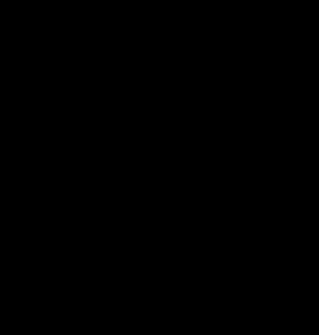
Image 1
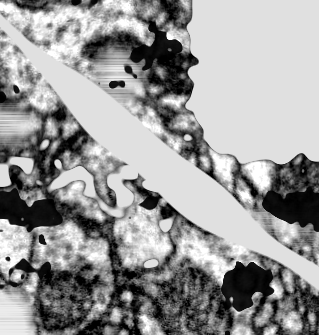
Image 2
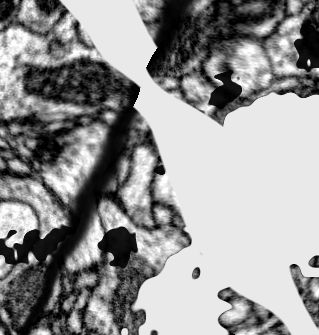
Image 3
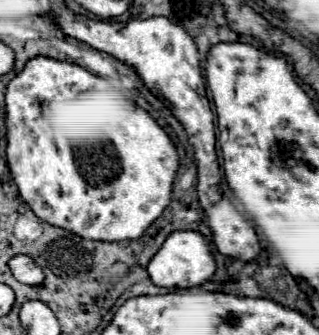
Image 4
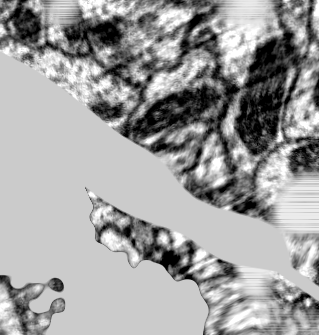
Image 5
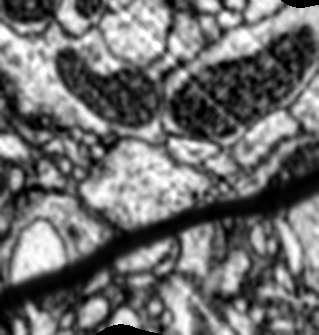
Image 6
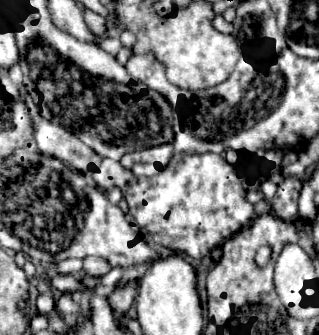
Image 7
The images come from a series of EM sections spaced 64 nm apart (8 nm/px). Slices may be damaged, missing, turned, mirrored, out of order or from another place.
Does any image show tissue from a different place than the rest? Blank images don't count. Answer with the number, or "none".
4

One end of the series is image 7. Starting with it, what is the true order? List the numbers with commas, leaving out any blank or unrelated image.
7, 6, 3, 2, 5

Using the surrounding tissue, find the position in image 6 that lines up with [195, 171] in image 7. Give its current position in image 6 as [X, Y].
[145, 156]

